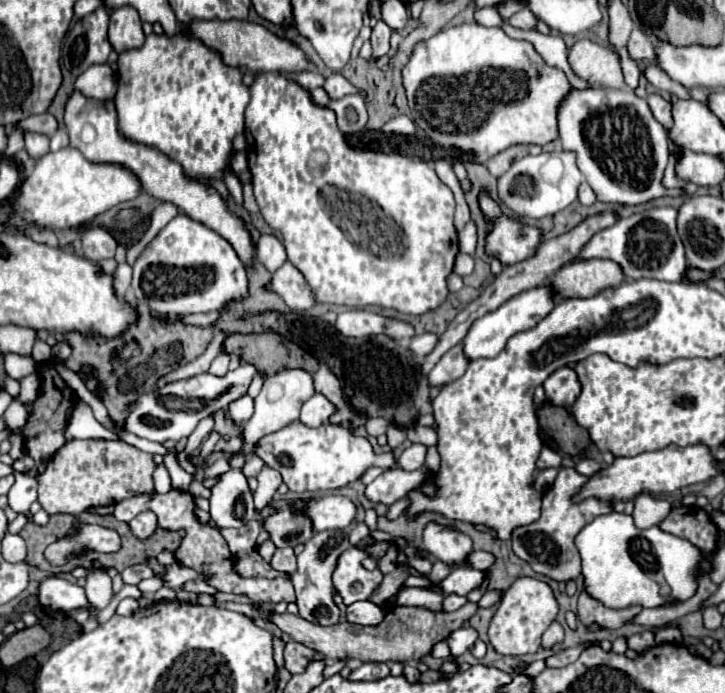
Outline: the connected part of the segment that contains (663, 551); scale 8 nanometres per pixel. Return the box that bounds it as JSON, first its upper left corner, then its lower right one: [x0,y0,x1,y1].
[575,512,699,608]

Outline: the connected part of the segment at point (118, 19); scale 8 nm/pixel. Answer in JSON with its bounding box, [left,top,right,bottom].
[109,6,145,54]

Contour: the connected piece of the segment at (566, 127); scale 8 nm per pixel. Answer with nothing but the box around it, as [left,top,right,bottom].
[559,88,671,206]

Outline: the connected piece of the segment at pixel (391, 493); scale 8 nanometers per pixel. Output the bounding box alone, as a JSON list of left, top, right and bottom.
[365,466,429,506]

